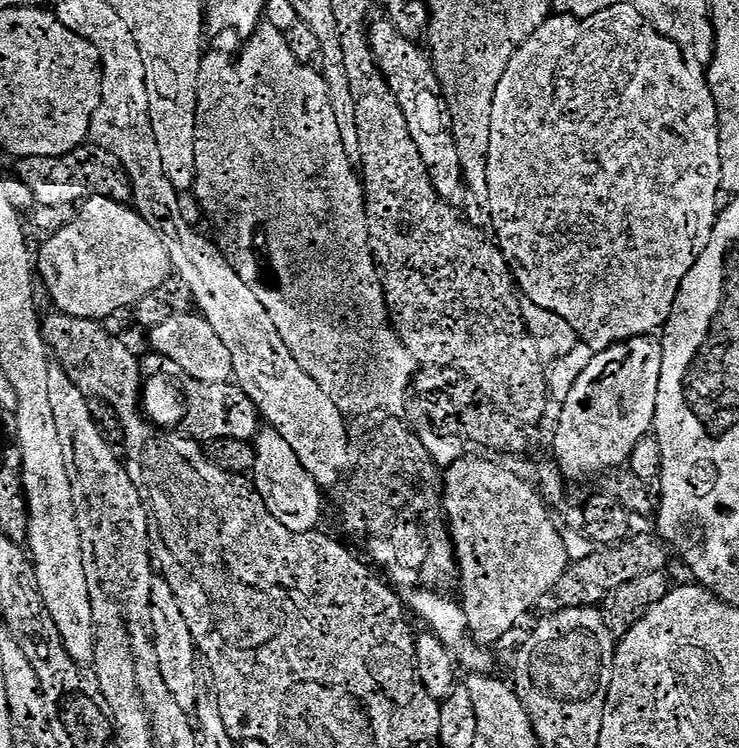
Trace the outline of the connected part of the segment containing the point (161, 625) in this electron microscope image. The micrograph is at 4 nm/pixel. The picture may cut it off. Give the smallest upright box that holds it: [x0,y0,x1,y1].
[152,578,198,713]

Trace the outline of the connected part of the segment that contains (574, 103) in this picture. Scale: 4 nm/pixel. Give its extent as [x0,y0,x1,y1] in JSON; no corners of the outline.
[486,2,722,350]

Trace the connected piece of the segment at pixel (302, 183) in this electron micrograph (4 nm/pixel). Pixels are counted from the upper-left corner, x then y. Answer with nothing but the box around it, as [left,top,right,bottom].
[194,22,418,406]

